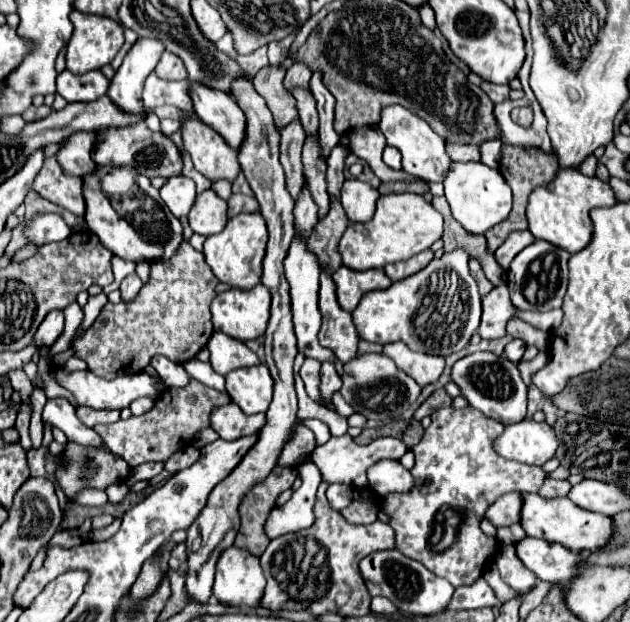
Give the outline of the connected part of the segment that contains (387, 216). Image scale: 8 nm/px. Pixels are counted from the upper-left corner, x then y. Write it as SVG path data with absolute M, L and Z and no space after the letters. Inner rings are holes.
M387 194L377 200L377 212L373 220L363 224L351 224L339 244L341 260L351 270L383 268L391 262L409 260L415 254L431 248L443 234L443 216L421 194Z

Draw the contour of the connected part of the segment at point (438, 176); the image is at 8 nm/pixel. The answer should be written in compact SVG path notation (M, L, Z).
M393 104L381 108L381 120L377 126L387 138L387 144L395 146L403 154L403 170L407 174L419 176L421 180L429 180L429 182L443 182L443 176L451 160L445 154L443 138L437 132L433 132L433 128L423 118L417 118L417 114L413 114L411 110Z

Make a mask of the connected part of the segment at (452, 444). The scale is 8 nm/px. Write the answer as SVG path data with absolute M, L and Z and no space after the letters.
M467 406L463 410L457 408L435 410L431 414L431 420L433 422L425 430L421 442L413 446L415 454L415 466L411 468L411 474L415 478L413 490L409 490L409 494L397 494L397 498L393 498L393 494L385 494L383 496L385 506L379 506L379 510L389 516L389 524L395 530L395 548L401 554L419 560L439 578L449 580L455 588L469 586L485 572L489 556L493 554L495 548L495 542L487 538L479 528L491 502L495 502L499 496L507 492L537 492L547 474L539 466L517 464L501 458L493 450L493 442L503 434L505 424L487 418L473 406Z

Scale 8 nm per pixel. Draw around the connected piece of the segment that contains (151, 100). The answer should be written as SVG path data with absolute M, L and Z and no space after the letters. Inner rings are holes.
M152 72L144 83L142 100L144 107L152 109L159 119L171 117L181 122L187 116L196 116L189 80L165 82Z

